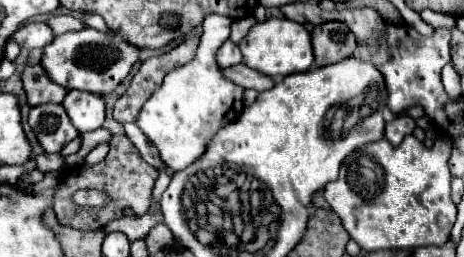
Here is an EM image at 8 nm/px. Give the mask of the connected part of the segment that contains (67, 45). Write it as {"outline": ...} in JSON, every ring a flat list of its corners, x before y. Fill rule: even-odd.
{"outline":[[86,27,82,31,56,37,54,43,50,43,50,47,44,49,42,67,54,83,66,87,68,91,82,89,98,95,108,95,130,73,132,65,138,61,138,53,140,49,128,43,118,31,102,33]]}

